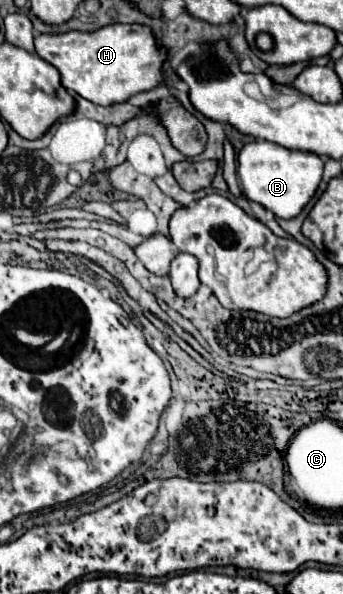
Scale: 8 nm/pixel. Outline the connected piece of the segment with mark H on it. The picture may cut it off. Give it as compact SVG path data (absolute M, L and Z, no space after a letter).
M106 25L92 33L68 31L60 35L36 35L36 55L54 65L60 73L60 83L66 91L72 91L96 105L124 103L136 93L144 93L164 83L162 61L166 49L156 47L154 35L144 25Z

